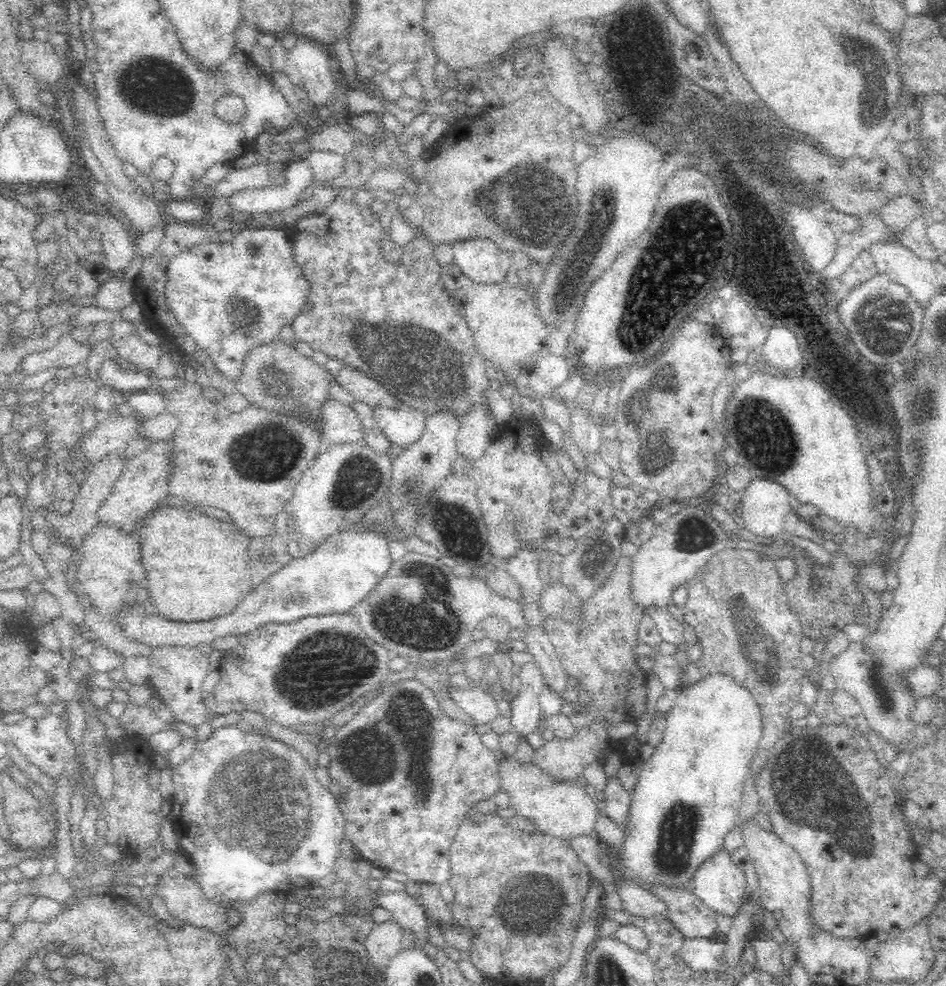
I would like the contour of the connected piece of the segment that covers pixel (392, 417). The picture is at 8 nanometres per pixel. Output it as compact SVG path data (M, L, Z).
M378 404L372 406L373 418L378 422L378 426L382 428L382 432L386 432L386 436L396 442L396 444L408 444L414 440L418 440L420 432L422 432L422 420L416 420L416 434L412 428L412 436L408 432L408 426L412 422L414 426L414 412L405 412L401 409L391 409L388 407L380 407Z

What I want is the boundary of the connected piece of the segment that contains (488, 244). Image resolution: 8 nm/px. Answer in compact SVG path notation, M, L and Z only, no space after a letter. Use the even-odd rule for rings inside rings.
M488 238L460 239L454 242L455 263L478 284L504 280L510 268L510 256Z

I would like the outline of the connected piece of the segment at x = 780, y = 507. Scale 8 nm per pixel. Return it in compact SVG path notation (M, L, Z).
M754 477L751 478L750 484L742 492L742 495L743 526L757 536L773 538L778 536L783 531L786 516L794 511L790 507L792 494L789 489L770 477Z

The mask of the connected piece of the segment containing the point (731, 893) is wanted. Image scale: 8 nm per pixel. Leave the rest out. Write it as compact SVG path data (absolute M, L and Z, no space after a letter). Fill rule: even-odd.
M716 849L695 869L691 884L693 893L699 896L717 913L733 916L740 907L740 900L746 889L747 880L744 872L732 860L726 849Z

